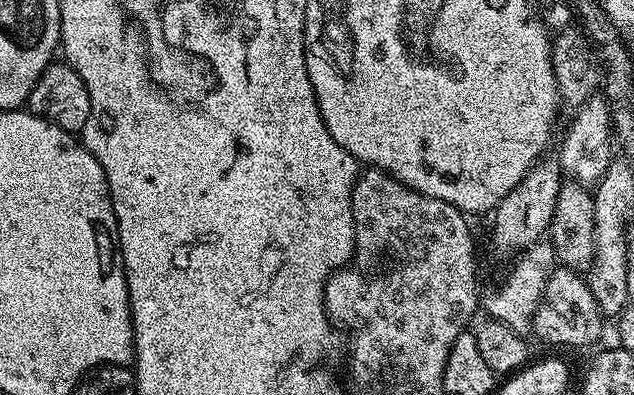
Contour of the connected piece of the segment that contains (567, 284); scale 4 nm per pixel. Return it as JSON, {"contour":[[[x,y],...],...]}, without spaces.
{"contour":[[[558,266],[548,277],[543,294],[539,298],[538,308],[533,318],[532,332],[546,344],[559,344],[562,348],[586,348],[601,338],[602,320],[604,321],[604,314],[592,294],[587,277],[579,274],[575,269]]]}

